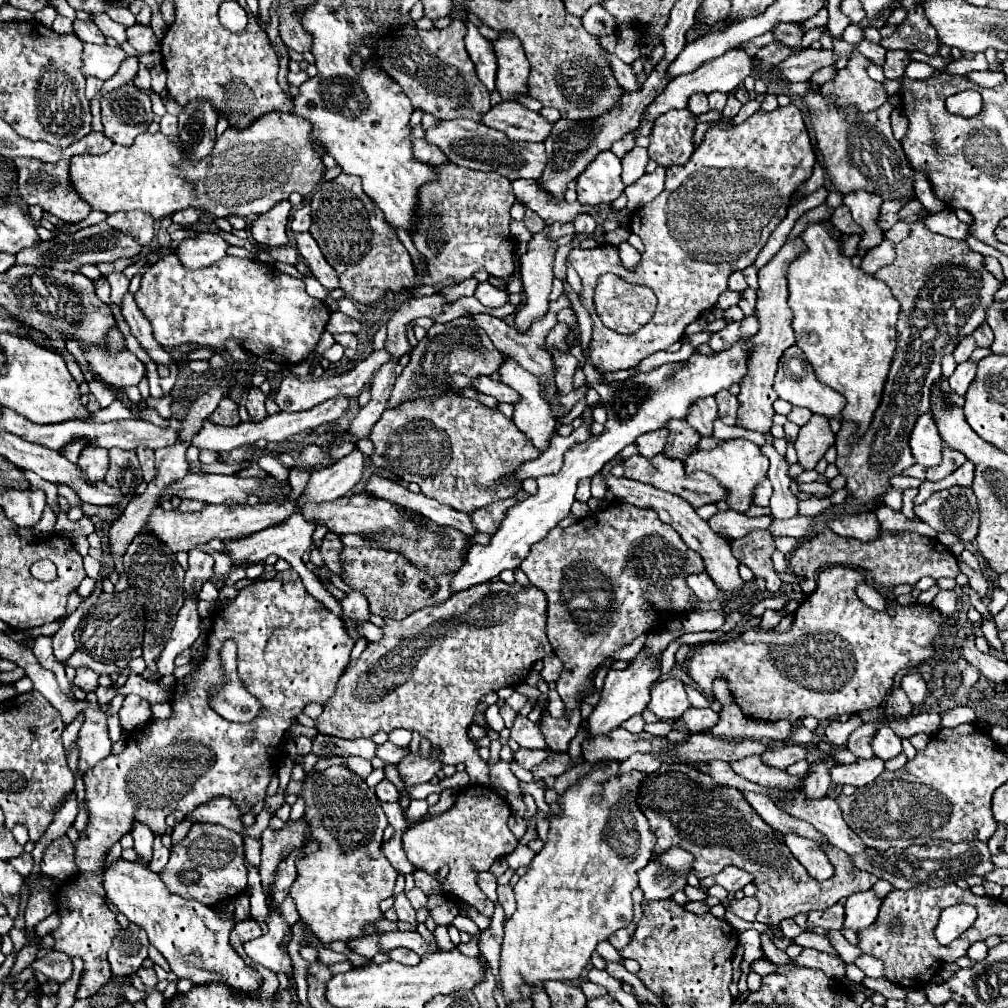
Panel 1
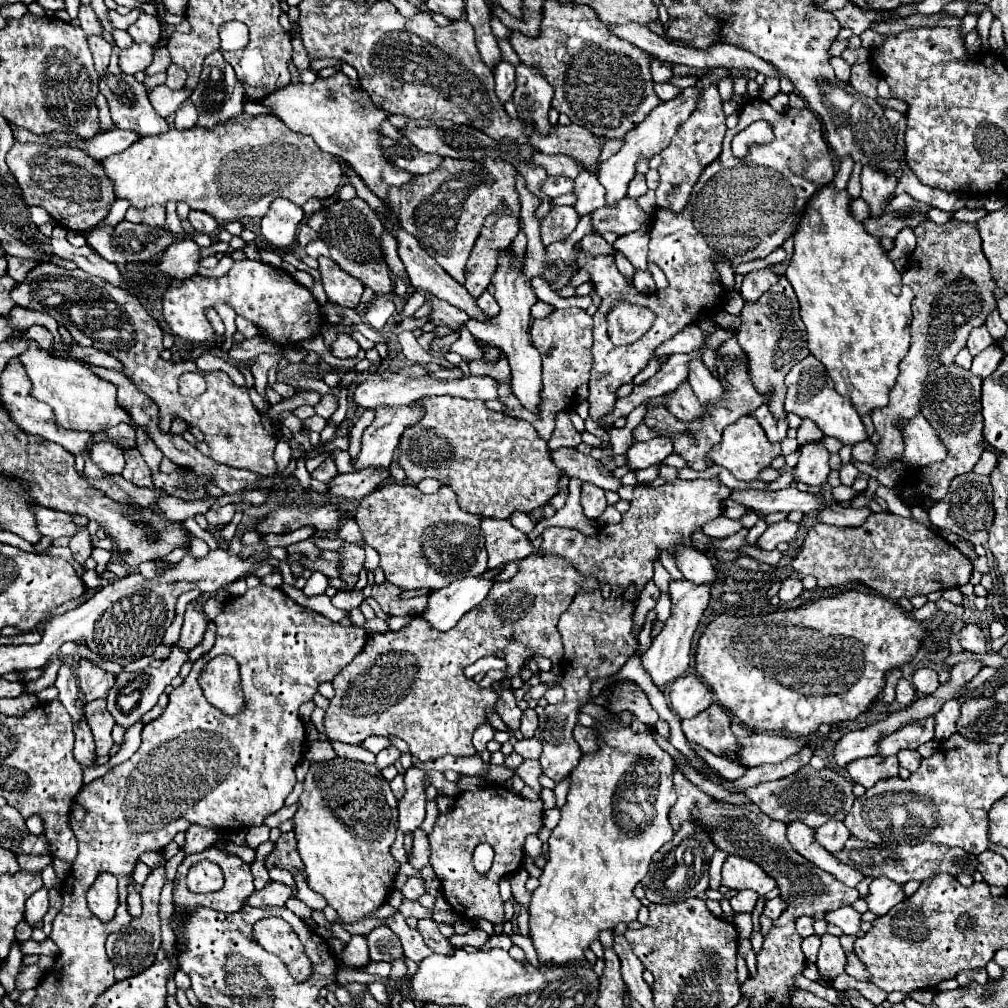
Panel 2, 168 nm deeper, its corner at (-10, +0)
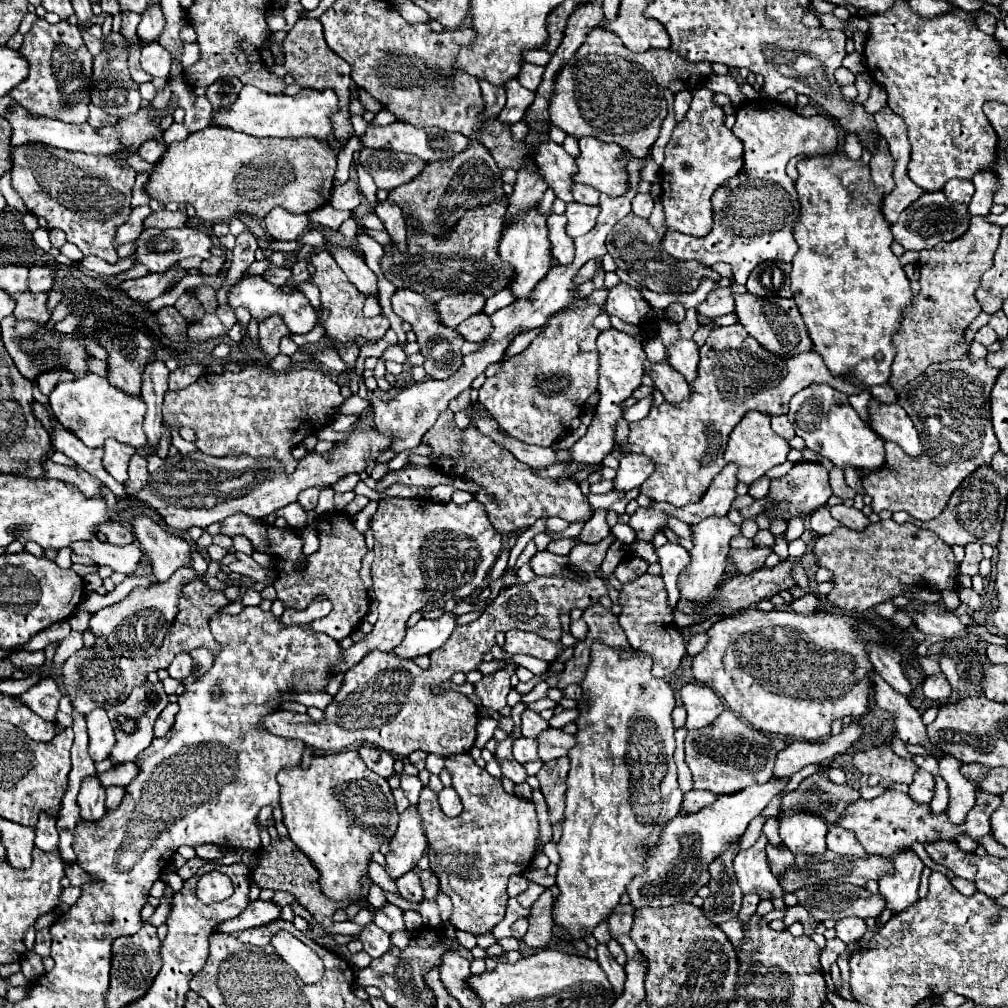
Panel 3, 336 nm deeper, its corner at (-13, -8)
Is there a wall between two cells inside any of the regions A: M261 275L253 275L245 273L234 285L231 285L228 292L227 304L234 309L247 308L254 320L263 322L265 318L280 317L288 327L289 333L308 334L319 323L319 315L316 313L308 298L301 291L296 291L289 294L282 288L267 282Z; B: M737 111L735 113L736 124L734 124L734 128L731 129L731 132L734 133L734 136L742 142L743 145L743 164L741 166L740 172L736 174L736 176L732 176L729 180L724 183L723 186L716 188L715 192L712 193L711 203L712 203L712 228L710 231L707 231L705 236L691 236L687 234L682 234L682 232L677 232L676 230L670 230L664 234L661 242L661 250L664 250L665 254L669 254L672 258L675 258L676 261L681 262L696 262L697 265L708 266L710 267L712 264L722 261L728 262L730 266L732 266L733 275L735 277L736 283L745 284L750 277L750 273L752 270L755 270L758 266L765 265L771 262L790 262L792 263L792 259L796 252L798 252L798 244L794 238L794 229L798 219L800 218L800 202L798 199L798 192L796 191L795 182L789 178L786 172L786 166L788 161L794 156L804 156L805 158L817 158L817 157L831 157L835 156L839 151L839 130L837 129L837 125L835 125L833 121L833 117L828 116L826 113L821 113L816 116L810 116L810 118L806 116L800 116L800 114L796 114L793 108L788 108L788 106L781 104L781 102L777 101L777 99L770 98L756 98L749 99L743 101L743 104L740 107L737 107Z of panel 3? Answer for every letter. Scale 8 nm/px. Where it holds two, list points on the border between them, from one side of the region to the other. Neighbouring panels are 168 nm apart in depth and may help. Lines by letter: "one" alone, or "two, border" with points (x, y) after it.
A: one
B: one

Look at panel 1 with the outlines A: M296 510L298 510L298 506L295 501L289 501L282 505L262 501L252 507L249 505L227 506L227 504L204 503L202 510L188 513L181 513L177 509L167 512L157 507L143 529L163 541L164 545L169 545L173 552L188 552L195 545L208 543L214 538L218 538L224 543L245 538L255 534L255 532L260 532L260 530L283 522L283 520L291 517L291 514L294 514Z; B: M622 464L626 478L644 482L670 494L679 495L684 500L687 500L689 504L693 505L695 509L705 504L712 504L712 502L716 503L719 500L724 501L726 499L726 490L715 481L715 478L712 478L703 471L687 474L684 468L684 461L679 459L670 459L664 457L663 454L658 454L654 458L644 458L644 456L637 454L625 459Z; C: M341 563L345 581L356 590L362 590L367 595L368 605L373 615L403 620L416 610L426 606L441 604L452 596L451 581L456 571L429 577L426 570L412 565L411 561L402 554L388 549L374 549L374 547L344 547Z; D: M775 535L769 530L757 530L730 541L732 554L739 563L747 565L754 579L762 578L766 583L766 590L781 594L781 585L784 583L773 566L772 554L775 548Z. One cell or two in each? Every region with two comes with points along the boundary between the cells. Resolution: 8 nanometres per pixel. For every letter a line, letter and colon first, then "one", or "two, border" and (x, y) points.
A: one
B: one
C: one
D: one

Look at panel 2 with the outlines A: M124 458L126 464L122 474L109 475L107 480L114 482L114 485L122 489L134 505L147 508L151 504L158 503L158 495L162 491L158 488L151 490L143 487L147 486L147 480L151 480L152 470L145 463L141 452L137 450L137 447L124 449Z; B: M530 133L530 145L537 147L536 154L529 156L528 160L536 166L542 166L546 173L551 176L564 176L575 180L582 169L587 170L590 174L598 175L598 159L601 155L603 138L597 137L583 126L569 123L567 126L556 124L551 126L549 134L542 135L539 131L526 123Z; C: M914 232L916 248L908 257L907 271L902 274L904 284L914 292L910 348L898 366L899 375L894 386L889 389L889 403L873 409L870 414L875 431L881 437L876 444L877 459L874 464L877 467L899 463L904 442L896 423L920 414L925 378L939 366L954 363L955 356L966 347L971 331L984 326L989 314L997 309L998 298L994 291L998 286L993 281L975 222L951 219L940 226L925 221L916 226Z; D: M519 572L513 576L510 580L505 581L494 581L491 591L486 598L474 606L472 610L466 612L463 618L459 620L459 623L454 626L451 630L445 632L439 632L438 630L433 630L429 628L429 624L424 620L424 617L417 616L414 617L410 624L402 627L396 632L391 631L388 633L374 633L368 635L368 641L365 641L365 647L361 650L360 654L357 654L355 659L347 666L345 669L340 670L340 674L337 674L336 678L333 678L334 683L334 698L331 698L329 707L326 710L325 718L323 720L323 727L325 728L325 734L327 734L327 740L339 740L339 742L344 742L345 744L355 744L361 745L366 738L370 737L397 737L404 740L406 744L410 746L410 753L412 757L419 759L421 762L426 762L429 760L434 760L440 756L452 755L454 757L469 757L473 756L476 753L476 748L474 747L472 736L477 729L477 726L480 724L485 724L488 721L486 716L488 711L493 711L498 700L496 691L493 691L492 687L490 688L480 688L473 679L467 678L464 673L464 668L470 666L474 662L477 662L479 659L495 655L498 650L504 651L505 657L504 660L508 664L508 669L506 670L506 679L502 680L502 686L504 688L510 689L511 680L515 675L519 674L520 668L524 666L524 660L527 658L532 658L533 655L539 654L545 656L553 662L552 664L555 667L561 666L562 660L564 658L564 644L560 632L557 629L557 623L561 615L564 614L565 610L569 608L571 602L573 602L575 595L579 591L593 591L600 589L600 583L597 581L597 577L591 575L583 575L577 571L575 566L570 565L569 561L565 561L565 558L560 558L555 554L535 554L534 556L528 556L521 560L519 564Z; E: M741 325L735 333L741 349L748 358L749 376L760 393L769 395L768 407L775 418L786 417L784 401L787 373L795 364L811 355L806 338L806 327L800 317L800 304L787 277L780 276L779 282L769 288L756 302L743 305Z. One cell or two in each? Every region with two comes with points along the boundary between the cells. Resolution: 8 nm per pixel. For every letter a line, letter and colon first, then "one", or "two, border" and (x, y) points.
A: two, border (119, 475), (122, 475), (137, 486), (144, 487)
B: two, border (537, 151), (547, 154), (567, 155), (582, 168)
C: one
D: one
E: one

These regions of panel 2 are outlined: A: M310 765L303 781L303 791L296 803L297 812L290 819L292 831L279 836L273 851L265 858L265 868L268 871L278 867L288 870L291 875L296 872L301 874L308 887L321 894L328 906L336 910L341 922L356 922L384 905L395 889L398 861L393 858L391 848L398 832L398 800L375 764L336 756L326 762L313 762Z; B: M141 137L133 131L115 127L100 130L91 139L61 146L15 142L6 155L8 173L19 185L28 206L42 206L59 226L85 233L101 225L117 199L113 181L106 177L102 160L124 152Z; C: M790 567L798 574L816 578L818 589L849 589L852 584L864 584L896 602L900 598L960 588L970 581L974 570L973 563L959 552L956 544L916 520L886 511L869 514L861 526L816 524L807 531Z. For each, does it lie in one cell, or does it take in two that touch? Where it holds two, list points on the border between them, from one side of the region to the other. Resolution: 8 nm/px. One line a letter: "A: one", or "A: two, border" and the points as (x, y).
A: two, border (292, 831), (299, 855), (306, 878)
B: two, border (69, 145), (82, 149), (101, 161)
C: one

